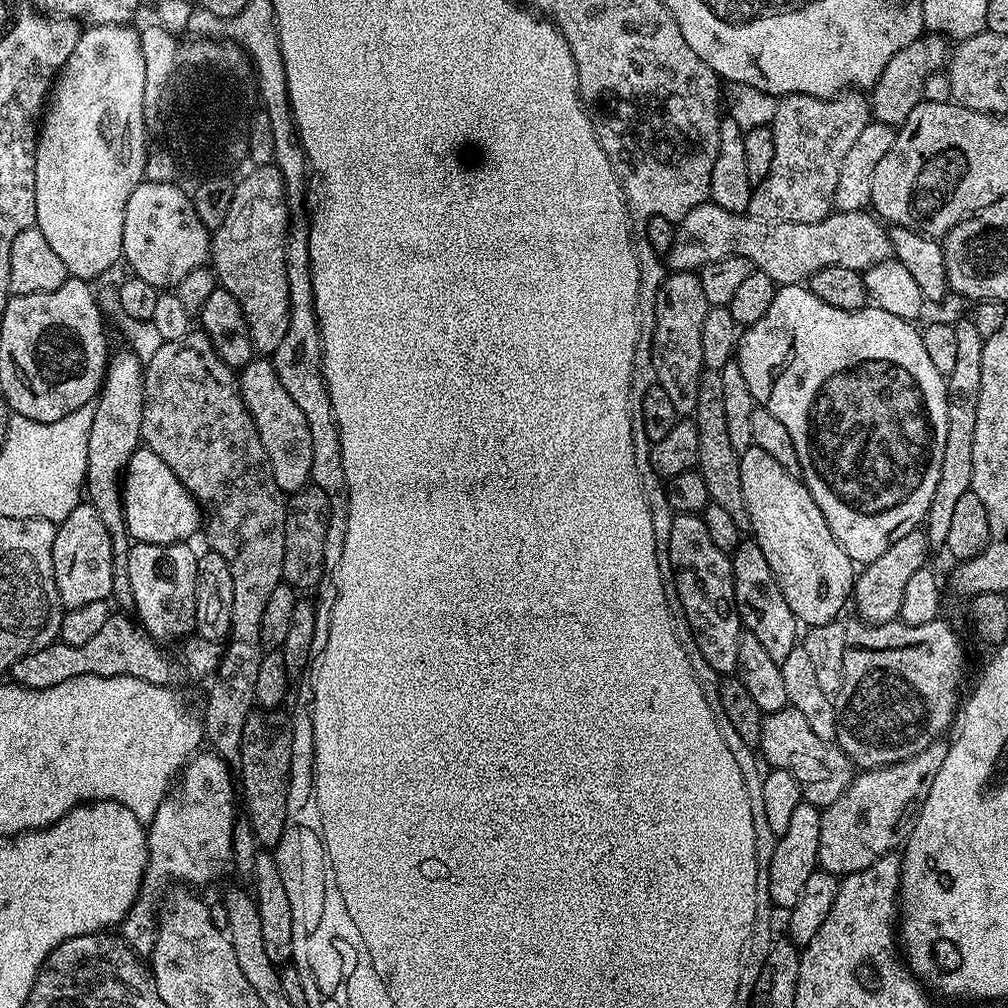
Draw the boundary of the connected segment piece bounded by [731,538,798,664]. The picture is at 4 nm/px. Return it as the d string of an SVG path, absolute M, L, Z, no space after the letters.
M747 539L737 546L736 552L731 553L736 609L743 631L754 634L766 654L780 664L790 655L790 650L798 646L798 621L790 606L786 606L786 598L770 570L770 562L766 562L766 554L762 554L755 539Z

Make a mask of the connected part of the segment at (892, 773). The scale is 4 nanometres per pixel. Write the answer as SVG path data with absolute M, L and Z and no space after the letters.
M937 742L909 760L888 764L885 768L869 768L853 775L852 784L842 798L821 811L819 867L843 878L852 872L866 870L866 866L878 862L878 858L895 853L907 841L947 753L948 744Z

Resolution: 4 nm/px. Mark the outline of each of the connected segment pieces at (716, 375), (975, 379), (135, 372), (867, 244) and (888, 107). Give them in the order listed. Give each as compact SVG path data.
M705 370L700 375L694 423L698 430L698 471L706 482L709 501L713 505L717 504L732 519L734 527L751 529L752 523L746 498L742 498L740 453L734 450L734 445L730 442L730 434L726 434L726 409L722 402L722 378L719 371Z
M970 318L956 320L954 325L958 358L954 370L946 375L946 450L942 450L942 470L938 470L938 486L934 486L934 498L930 498L926 517L926 535L932 550L945 547L953 509L958 498L972 490L974 478L974 426L978 419L978 390L982 390L982 350L986 337Z
M125 354L125 356L111 357L108 371L104 373L104 383L100 385L99 393L94 401L92 421L90 422L90 434L88 435L88 469L86 470L86 500L98 515L102 522L106 522L106 530L112 539L112 559L117 567L114 574L114 586L111 599L121 604L121 609L135 609L134 590L130 586L130 578L124 567L128 561L128 549L130 537L128 528L124 524L124 498L122 495L122 477L128 467L128 461L136 453L142 444L142 422L144 421L144 368L139 357Z
M711 202L694 206L676 224L672 249L666 253L666 264L673 272L696 272L710 262L722 258L746 258L752 261L755 271L766 274L776 285L798 284L807 281L818 270L826 266L846 266L850 270L863 273L878 262L892 256L892 237L889 229L871 211L838 212L822 218L818 222L782 222L781 220L758 220L745 213L732 213Z
M921 34L910 46L898 50L890 62L886 62L886 70L878 78L878 82L870 90L870 112L875 119L884 124L899 126L906 122L910 110L924 100L924 84L932 73L939 73L948 63L950 44L939 34Z

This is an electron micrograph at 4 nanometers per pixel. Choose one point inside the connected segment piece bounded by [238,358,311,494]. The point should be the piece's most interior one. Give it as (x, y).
(280, 425)

